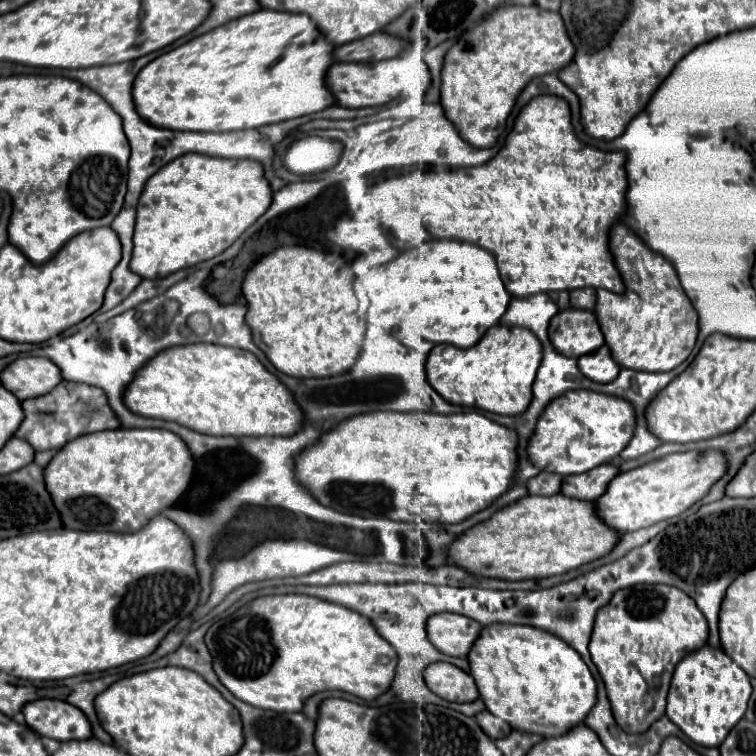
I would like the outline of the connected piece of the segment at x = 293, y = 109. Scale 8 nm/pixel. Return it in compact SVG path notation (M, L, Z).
M258 9L198 35L150 61L134 79L134 105L138 115L150 125L174 131L254 129L310 115L334 105L334 97L324 87L326 69L334 63L332 49L334 45L318 33L306 15Z

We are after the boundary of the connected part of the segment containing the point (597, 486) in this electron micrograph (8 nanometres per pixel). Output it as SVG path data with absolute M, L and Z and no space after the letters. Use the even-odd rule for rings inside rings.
M604 463L586 473L564 477L560 493L580 501L594 501L598 495L602 495L602 491L606 489L606 485L616 473L618 473L618 467Z

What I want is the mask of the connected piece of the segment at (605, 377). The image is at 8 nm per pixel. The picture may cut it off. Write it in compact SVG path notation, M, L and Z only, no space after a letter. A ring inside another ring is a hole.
M606 345L596 349L594 353L580 357L578 367L588 379L592 379L596 383L608 383L608 381L616 379L616 375L620 373L620 365L612 359Z

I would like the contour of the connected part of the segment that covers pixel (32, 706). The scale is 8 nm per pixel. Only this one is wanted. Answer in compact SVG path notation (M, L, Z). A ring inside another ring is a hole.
M36 699L24 705L26 725L42 737L56 741L90 739L92 729L86 715L66 701Z

